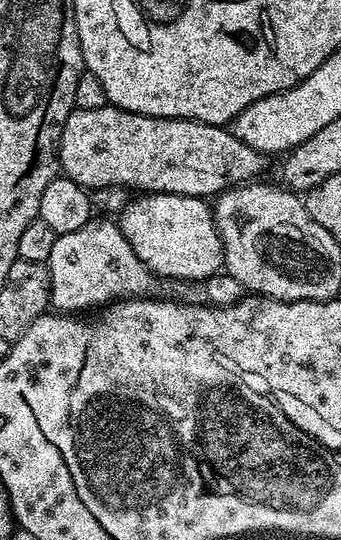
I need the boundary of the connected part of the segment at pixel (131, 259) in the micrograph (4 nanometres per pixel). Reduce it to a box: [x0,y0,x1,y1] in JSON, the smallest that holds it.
[46,220,161,312]

